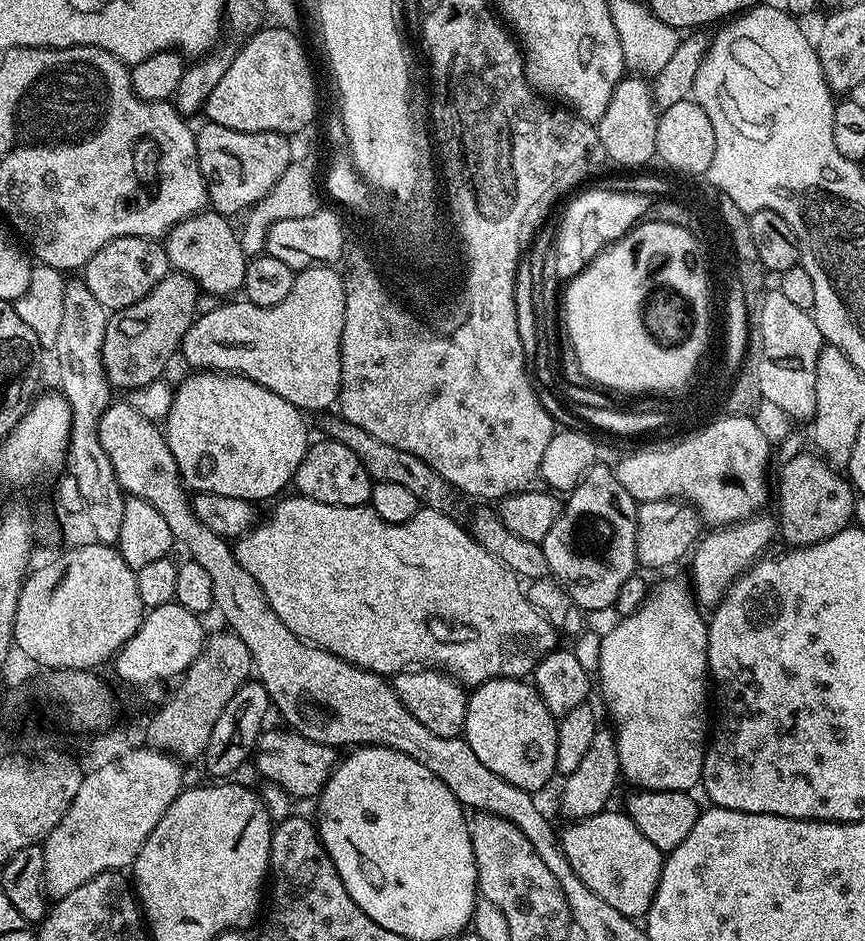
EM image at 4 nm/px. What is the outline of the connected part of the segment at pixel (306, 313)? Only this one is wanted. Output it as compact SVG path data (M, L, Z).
M332 266L302 268L296 272L294 286L290 294L278 302L278 306L254 306L254 302L243 298L232 298L220 302L217 308L209 312L201 311L192 321L190 330L186 330L180 344L179 355L192 370L215 370L234 376L245 376L258 382L266 390L286 398L294 407L305 413L320 412L337 403L340 399L342 382L342 322L346 318L346 294L343 275Z

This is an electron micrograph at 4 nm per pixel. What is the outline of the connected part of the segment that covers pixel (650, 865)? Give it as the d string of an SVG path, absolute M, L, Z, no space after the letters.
M605 810L569 823L569 828L559 833L560 845L576 877L590 886L602 902L614 906L623 916L644 918L658 890L665 853L660 852L623 811L612 811Z

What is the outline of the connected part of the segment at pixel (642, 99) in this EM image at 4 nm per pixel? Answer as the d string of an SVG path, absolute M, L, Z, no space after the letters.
M625 75L610 98L610 106L606 106L606 114L598 121L598 131L602 138L602 146L606 150L609 161L613 165L625 164L625 169L636 170L639 164L656 156L655 132L658 108L653 103L652 85L640 76Z

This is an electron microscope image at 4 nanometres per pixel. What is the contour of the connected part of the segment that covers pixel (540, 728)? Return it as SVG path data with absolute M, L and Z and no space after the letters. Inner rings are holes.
M527 679L486 680L471 689L462 739L486 770L494 770L498 778L506 778L506 782L536 794L557 775L557 723L557 717L546 710L546 702Z

